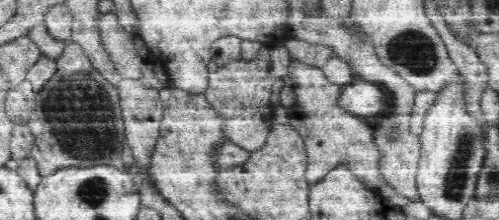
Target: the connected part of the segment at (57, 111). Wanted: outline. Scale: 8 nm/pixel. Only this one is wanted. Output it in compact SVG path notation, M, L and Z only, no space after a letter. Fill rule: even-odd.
M72 41L56 60L56 73L37 91L36 108L26 123L34 137L31 155L37 162L41 175L47 177L61 168L82 166L112 165L121 168L126 131L118 89L107 78L100 75L82 47Z

